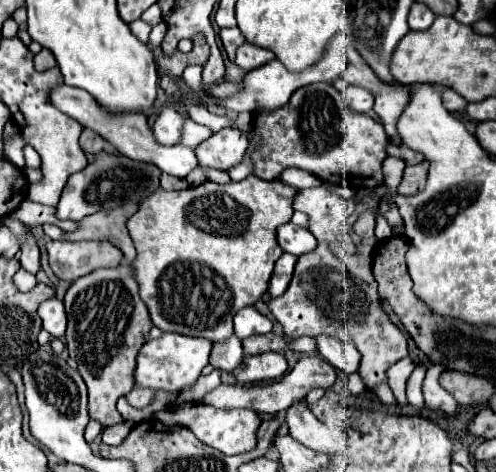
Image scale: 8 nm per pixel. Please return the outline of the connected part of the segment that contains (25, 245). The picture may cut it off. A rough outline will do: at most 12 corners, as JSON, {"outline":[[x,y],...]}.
{"outline":[[32,237],[22,241],[20,267],[36,275],[40,249]]}

